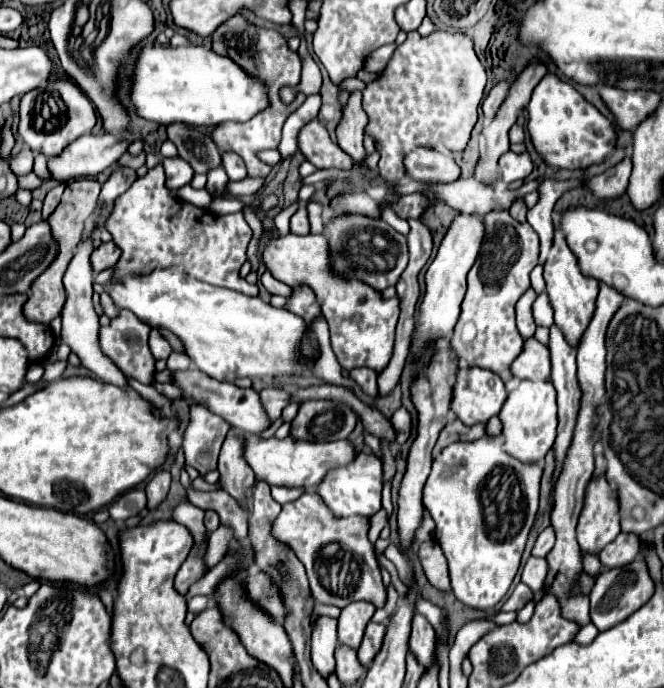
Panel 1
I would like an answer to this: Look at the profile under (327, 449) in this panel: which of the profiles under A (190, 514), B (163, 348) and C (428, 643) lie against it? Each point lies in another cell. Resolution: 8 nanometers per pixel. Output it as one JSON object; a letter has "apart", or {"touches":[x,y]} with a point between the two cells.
{"A":"apart","B":"apart","C":"apart"}

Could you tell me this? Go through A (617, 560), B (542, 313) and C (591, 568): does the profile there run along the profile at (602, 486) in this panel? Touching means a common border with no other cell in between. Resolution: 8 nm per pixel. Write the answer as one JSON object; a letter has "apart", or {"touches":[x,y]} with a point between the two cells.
{"A":{"touches":[608,544]},"B":"apart","C":{"touches":[590,554]}}

